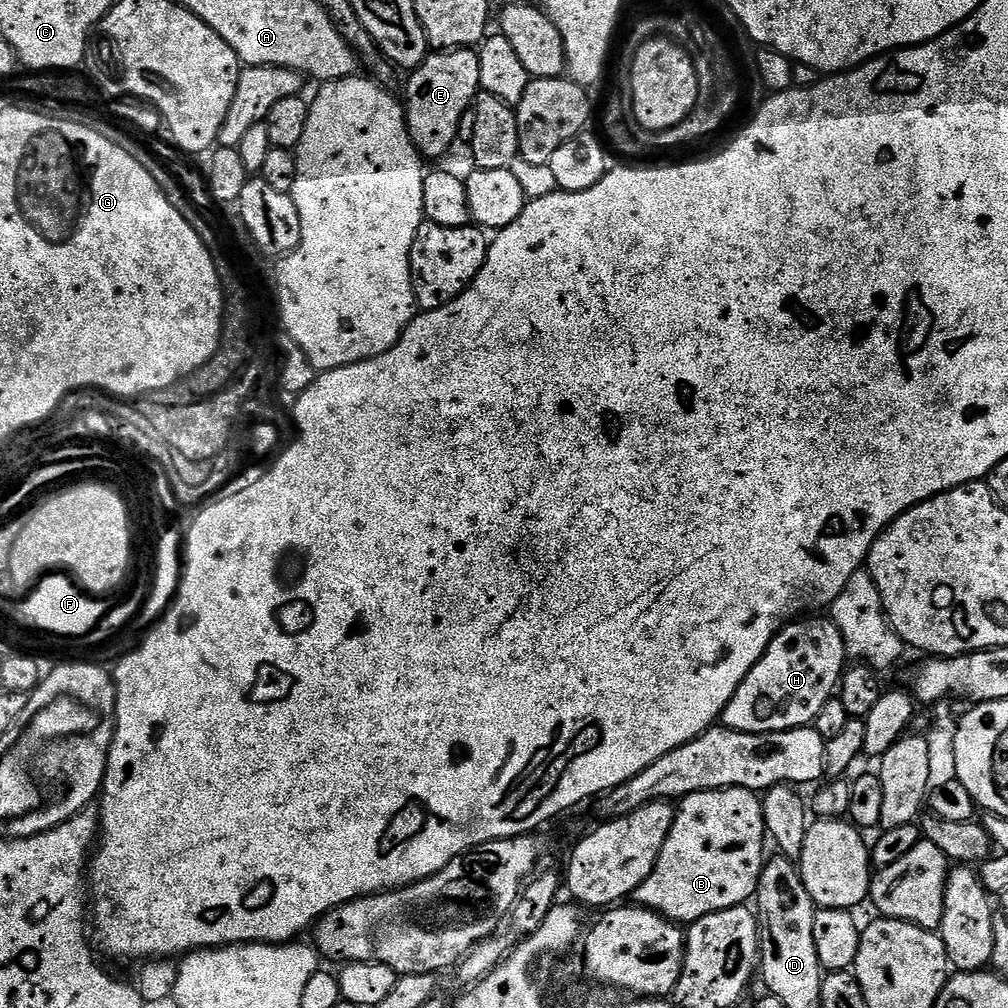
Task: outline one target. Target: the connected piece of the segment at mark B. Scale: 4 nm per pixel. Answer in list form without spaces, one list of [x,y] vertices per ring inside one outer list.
[[[715,788],[683,797],[654,870],[635,890],[635,903],[681,926],[718,910],[747,905],[755,897],[766,863],[760,801],[748,788]]]

